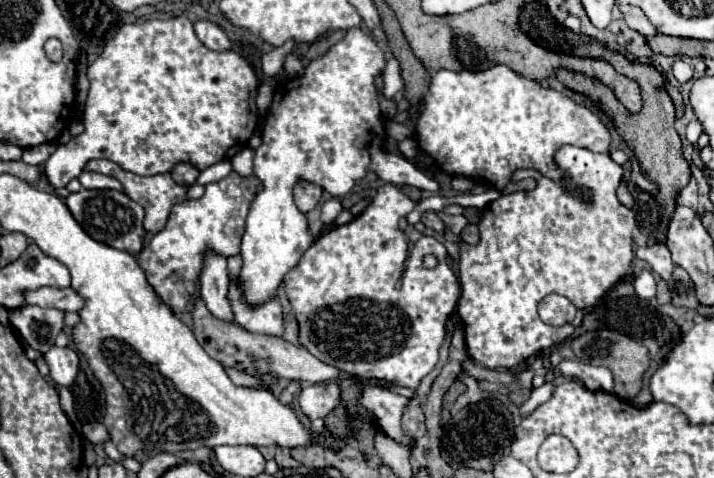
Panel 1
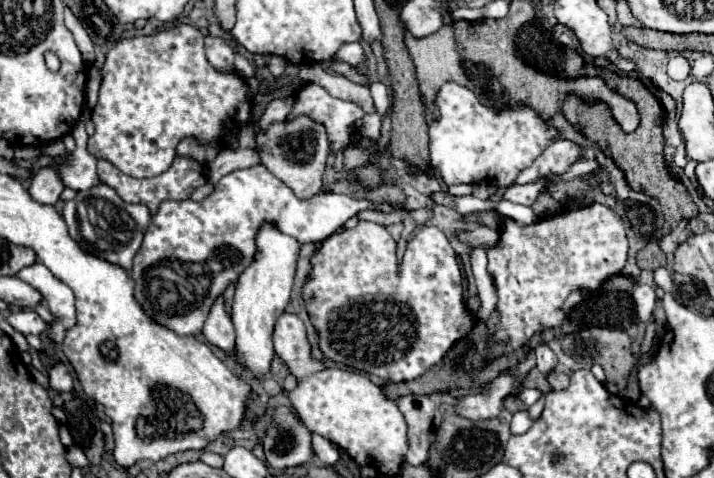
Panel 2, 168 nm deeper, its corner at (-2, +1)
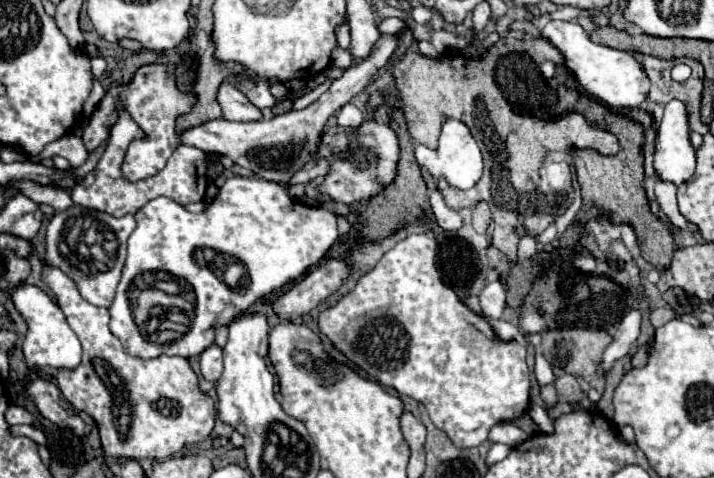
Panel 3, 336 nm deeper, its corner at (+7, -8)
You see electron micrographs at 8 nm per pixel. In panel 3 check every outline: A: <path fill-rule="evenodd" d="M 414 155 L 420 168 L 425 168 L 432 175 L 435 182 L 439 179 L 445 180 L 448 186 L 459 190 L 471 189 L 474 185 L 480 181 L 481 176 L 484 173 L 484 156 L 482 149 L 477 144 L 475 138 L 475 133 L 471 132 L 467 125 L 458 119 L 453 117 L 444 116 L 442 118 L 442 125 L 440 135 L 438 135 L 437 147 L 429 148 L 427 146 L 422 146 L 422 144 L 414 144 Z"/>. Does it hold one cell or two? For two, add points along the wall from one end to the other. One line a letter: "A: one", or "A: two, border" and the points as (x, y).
A: one

